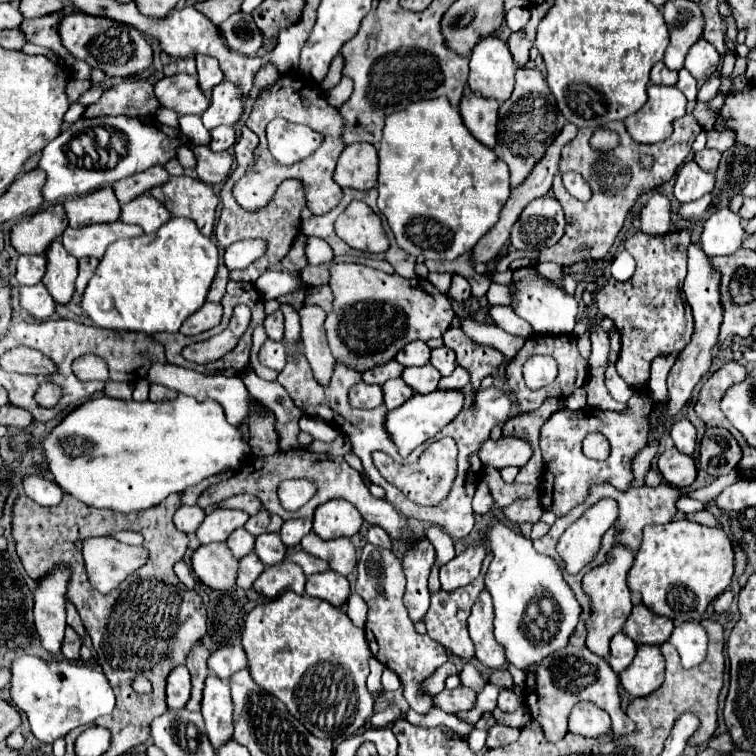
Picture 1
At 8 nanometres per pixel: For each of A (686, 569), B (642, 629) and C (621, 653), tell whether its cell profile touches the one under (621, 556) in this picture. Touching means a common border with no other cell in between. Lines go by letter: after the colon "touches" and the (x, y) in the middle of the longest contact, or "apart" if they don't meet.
A: touches (627, 574)
B: touches (627, 618)
C: touches (610, 643)

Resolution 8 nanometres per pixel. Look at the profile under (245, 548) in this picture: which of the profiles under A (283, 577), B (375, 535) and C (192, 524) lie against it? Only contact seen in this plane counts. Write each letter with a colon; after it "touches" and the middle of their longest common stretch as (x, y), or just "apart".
A: apart
B: apart
C: apart

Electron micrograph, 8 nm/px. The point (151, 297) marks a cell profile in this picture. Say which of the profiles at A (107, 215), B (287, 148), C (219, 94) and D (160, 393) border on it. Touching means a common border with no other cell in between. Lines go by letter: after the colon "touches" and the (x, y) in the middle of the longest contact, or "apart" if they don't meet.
A: apart
B: apart
C: apart
D: apart

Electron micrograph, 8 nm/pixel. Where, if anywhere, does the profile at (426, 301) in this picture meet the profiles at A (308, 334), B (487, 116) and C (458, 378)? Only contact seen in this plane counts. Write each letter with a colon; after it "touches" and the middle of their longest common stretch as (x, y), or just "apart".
A: touches (327, 340)
B: apart
C: apart

